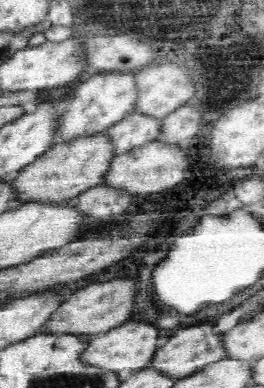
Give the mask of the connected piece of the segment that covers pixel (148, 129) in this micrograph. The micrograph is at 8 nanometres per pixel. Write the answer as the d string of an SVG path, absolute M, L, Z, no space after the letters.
M143 115L128 116L115 126L105 131L103 135L108 138L113 157L129 153L135 147L156 140L160 133L160 123L153 118Z

